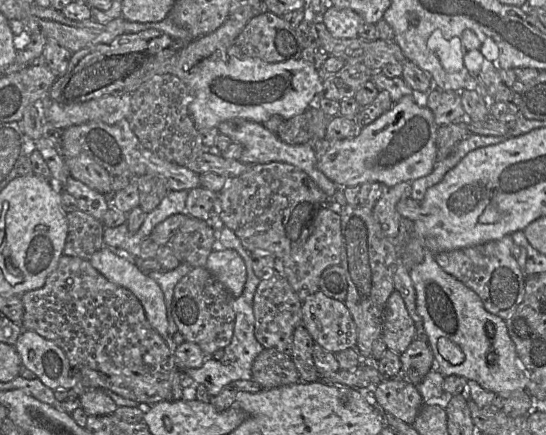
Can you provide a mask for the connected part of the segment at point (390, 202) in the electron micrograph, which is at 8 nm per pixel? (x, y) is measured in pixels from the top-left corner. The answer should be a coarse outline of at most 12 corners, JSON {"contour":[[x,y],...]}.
{"contour":[[411,182],[384,187],[372,209],[383,232],[394,239],[401,216],[396,206],[409,198]]}

